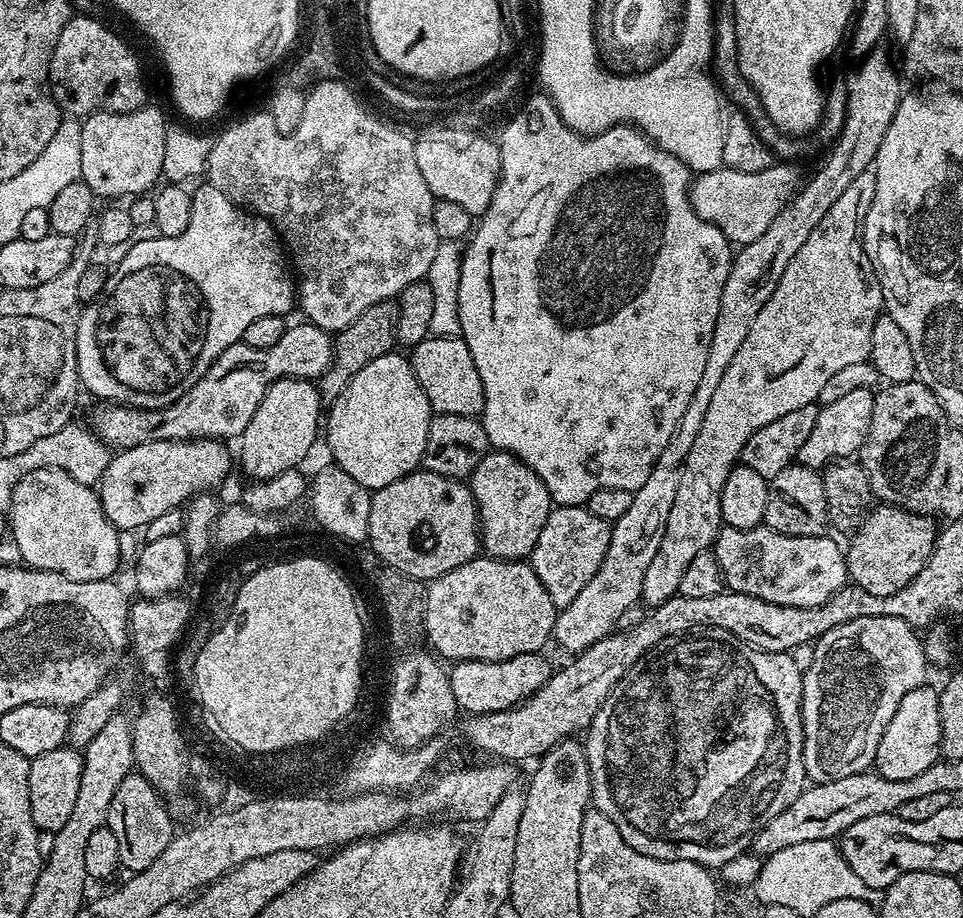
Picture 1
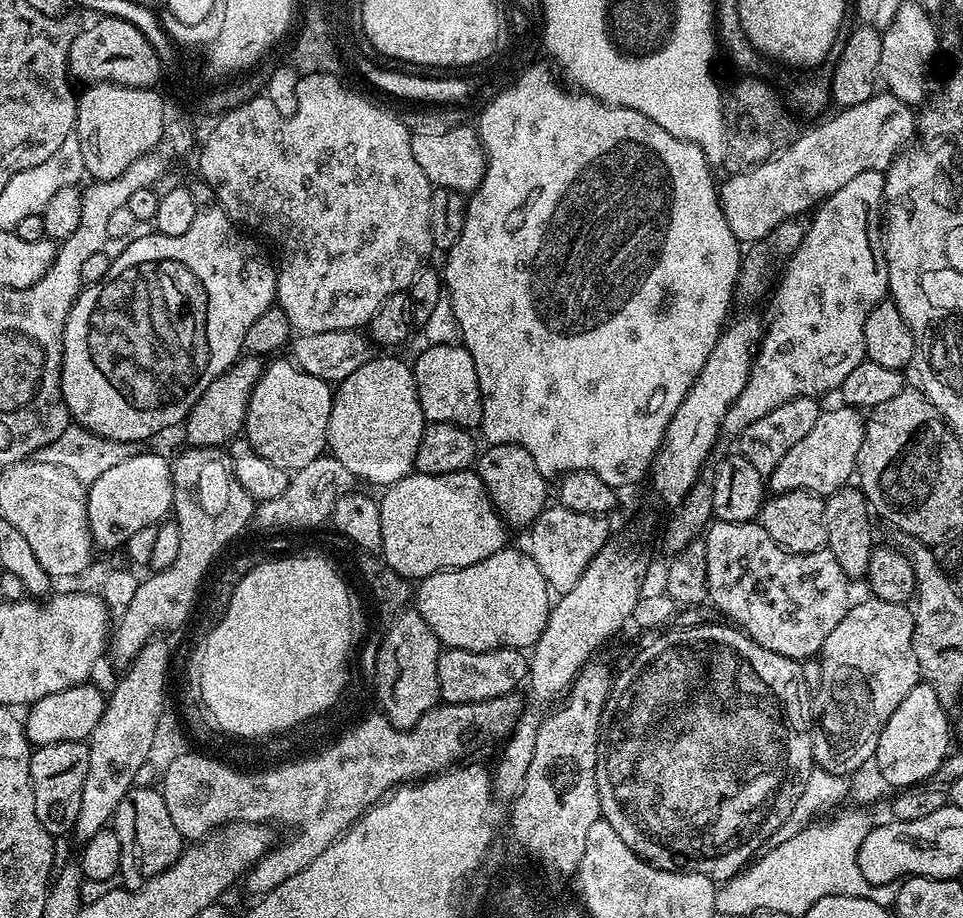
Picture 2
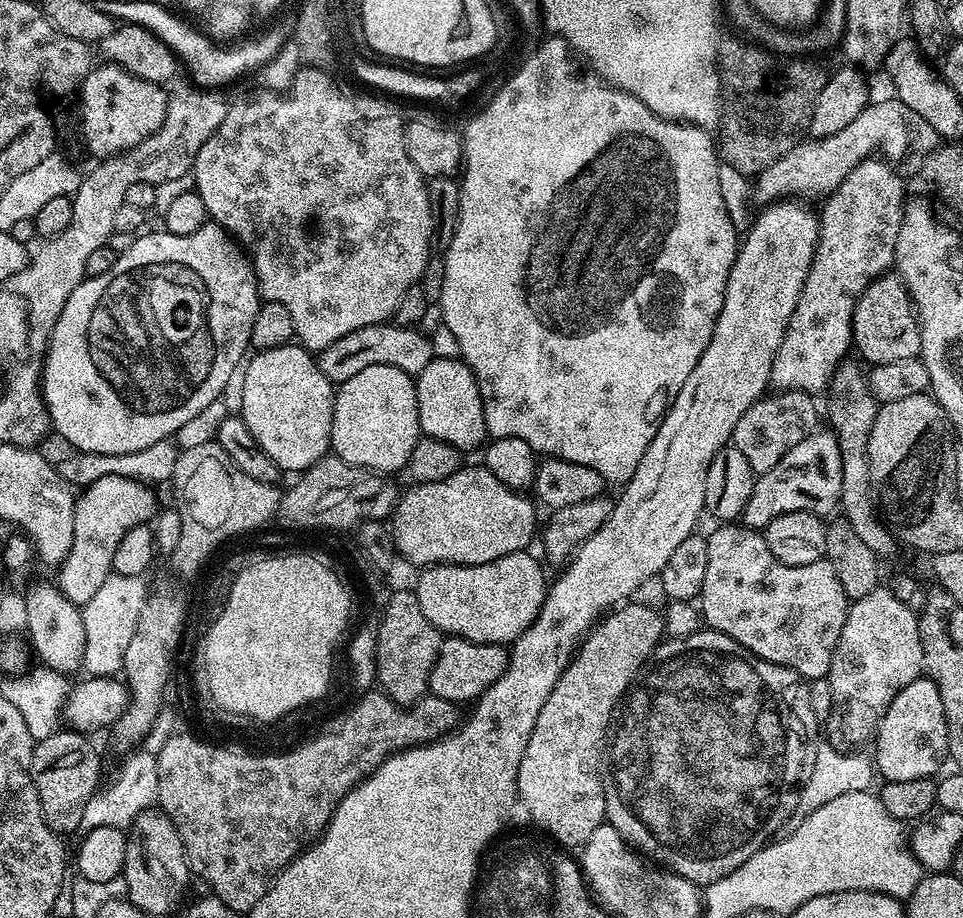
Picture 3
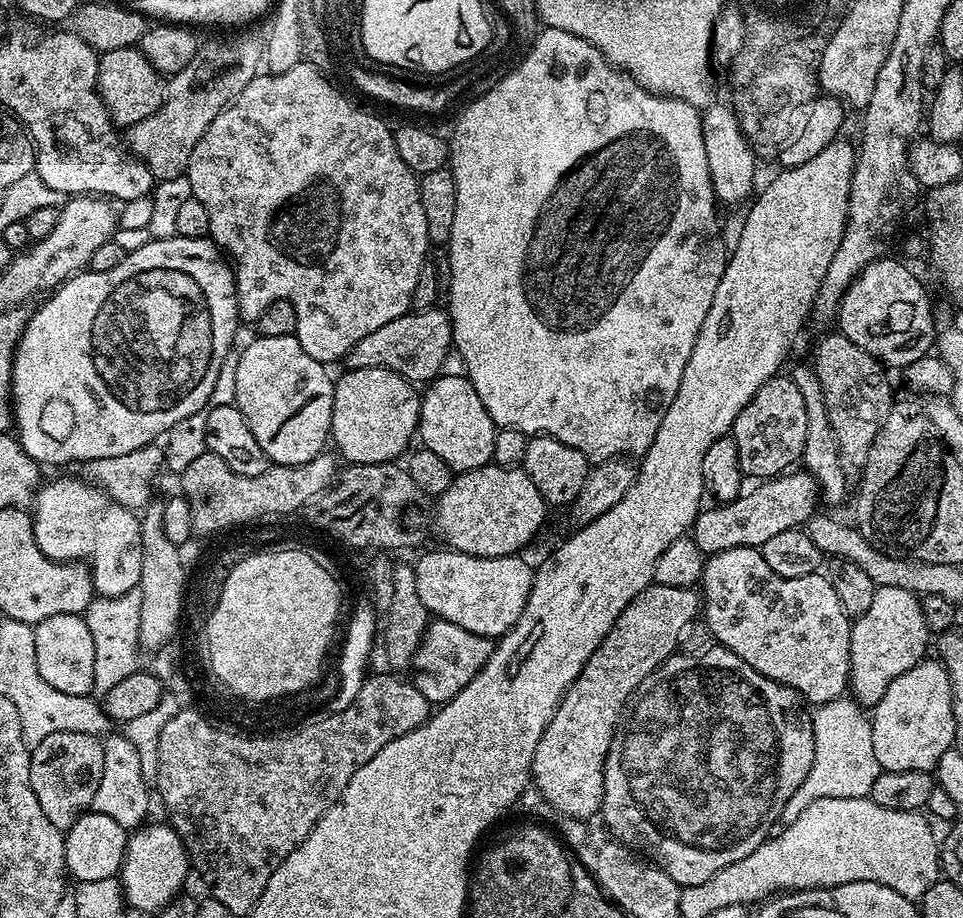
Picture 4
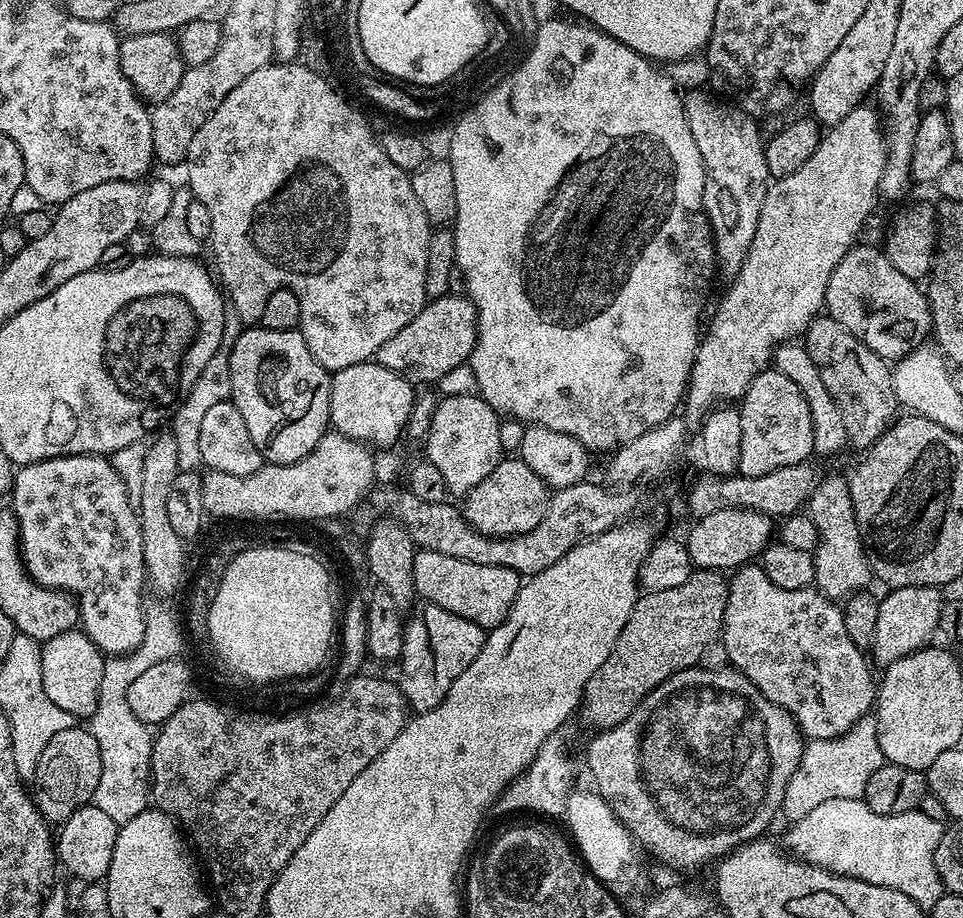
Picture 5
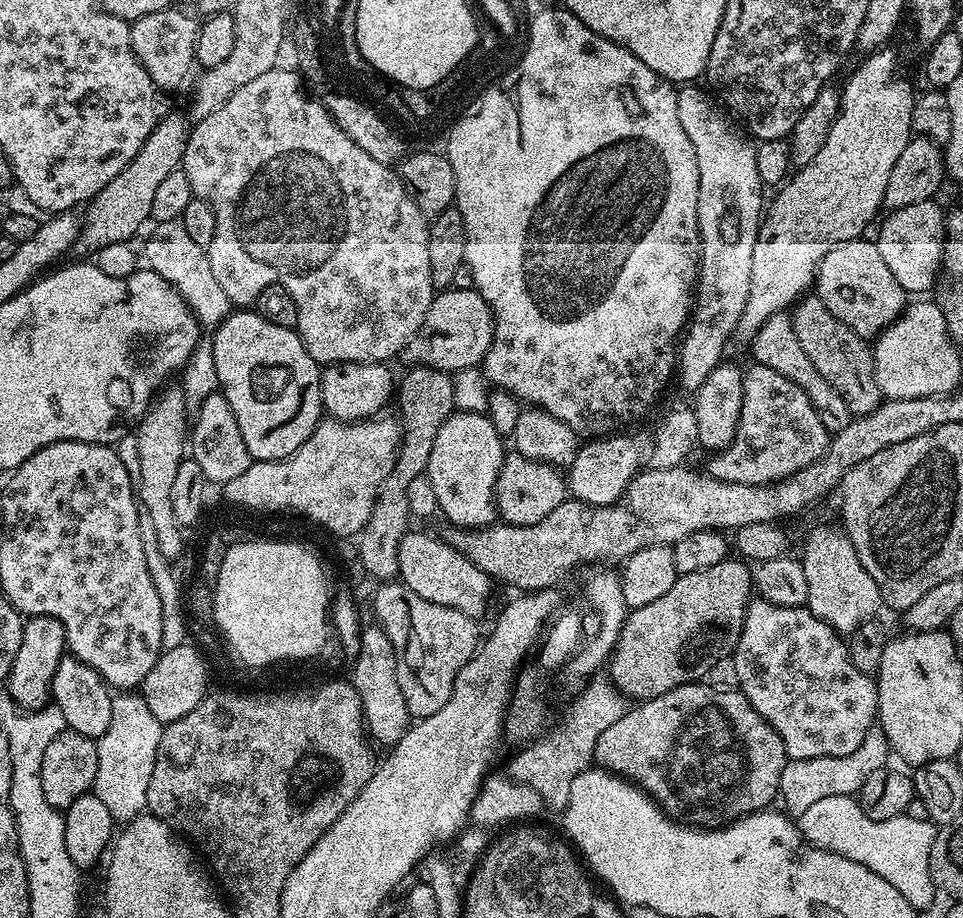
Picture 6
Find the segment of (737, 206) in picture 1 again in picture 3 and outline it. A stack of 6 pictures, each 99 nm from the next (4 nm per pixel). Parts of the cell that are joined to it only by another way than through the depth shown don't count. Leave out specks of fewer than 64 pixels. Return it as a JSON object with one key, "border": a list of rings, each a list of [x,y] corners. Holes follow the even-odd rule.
{"border":[[[898,99],[880,100],[869,102],[838,134],[808,138],[797,142],[788,153],[777,155],[776,160],[755,177],[756,189],[752,196],[757,200],[757,205],[767,206],[775,204],[777,200],[785,198],[809,198],[808,196],[827,197],[839,186],[863,160],[875,157],[881,148],[883,159],[897,169],[919,169],[924,161],[936,151],[938,137],[934,126],[926,122],[910,106],[906,106]]]}

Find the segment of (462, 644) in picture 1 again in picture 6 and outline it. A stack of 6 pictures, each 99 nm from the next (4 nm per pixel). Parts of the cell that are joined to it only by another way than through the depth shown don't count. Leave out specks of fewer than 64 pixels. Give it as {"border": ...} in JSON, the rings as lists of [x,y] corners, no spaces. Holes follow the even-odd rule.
{"border":[[[409,530],[398,546],[398,566],[399,579],[426,602],[438,602],[438,606],[450,606],[450,610],[462,610],[462,614],[480,618],[492,600],[492,577],[478,570],[470,558],[454,550],[439,535]]]}

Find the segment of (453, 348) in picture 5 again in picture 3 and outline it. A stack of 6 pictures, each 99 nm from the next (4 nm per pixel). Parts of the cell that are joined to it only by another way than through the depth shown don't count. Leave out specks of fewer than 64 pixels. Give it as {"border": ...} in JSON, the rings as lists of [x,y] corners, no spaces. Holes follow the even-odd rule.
{"border":[[[385,322],[374,326],[362,326],[362,330],[354,330],[338,342],[330,342],[318,353],[320,373],[327,380],[339,382],[346,378],[354,378],[358,370],[366,370],[366,366],[394,366],[402,370],[407,376],[415,378],[419,372],[426,370],[426,366],[434,359],[432,341],[427,335],[420,333],[419,327],[407,328],[395,322]]]}

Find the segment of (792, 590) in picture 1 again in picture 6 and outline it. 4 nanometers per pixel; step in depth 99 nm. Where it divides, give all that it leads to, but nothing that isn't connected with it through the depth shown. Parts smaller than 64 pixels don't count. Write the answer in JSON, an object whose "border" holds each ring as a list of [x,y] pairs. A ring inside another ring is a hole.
{"border":[[[759,598],[749,600],[742,634],[731,657],[737,670],[739,691],[744,693],[756,713],[768,721],[778,738],[782,738],[789,761],[842,758],[852,754],[862,746],[867,732],[877,723],[875,679],[850,662],[848,645],[841,633],[835,632],[807,606],[791,608]]]}

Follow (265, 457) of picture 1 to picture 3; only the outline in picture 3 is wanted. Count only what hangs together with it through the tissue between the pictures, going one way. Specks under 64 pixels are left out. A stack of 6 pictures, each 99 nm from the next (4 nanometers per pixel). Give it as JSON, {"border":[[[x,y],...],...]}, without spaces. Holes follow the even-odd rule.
{"border":[[[296,342],[283,344],[274,350],[256,352],[253,357],[253,360],[249,359],[242,368],[244,381],[240,384],[238,414],[246,422],[254,442],[263,452],[270,454],[270,458],[274,458],[277,466],[285,473],[299,474],[329,455],[332,443],[333,381],[327,380],[320,373],[317,357]]]}

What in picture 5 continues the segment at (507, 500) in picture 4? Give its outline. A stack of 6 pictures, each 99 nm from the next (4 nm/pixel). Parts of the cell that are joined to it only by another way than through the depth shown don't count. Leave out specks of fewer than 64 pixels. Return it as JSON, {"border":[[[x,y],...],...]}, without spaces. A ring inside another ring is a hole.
{"border":[[[504,458],[474,490],[470,490],[462,500],[462,511],[466,522],[474,526],[477,532],[487,536],[517,536],[526,534],[542,522],[548,509],[550,489],[548,485],[518,458]]]}

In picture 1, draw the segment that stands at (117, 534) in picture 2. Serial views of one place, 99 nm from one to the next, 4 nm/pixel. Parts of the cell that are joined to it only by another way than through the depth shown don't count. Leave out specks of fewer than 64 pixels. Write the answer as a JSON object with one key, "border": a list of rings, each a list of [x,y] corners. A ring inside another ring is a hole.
{"border":[[[151,440],[142,446],[117,451],[98,485],[98,495],[106,518],[117,530],[143,530],[150,522],[154,522],[154,518],[166,514],[166,510],[187,505],[192,497],[219,489],[228,471],[234,468],[233,453],[231,456],[224,448],[227,447],[218,440]]]}

